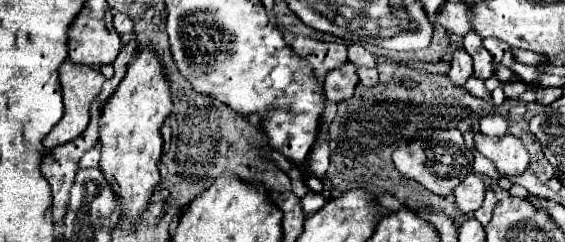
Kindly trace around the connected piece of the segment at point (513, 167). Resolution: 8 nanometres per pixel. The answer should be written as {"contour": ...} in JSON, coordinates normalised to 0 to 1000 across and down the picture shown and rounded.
{"contour":[[[846,550],[839,583],[842,616],[874,674],[885,723],[924,723],[938,682],[938,632],[931,624],[927,591],[903,550],[888,566],[864,566]]]}

